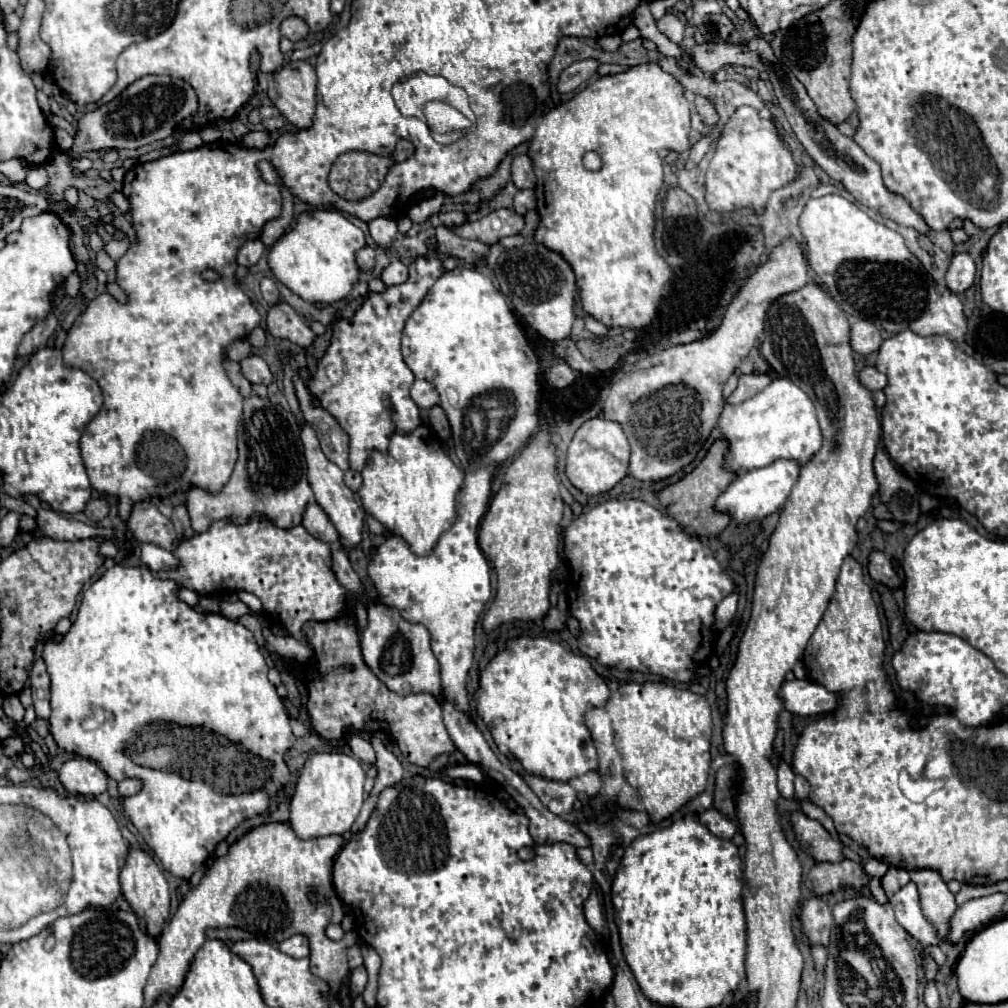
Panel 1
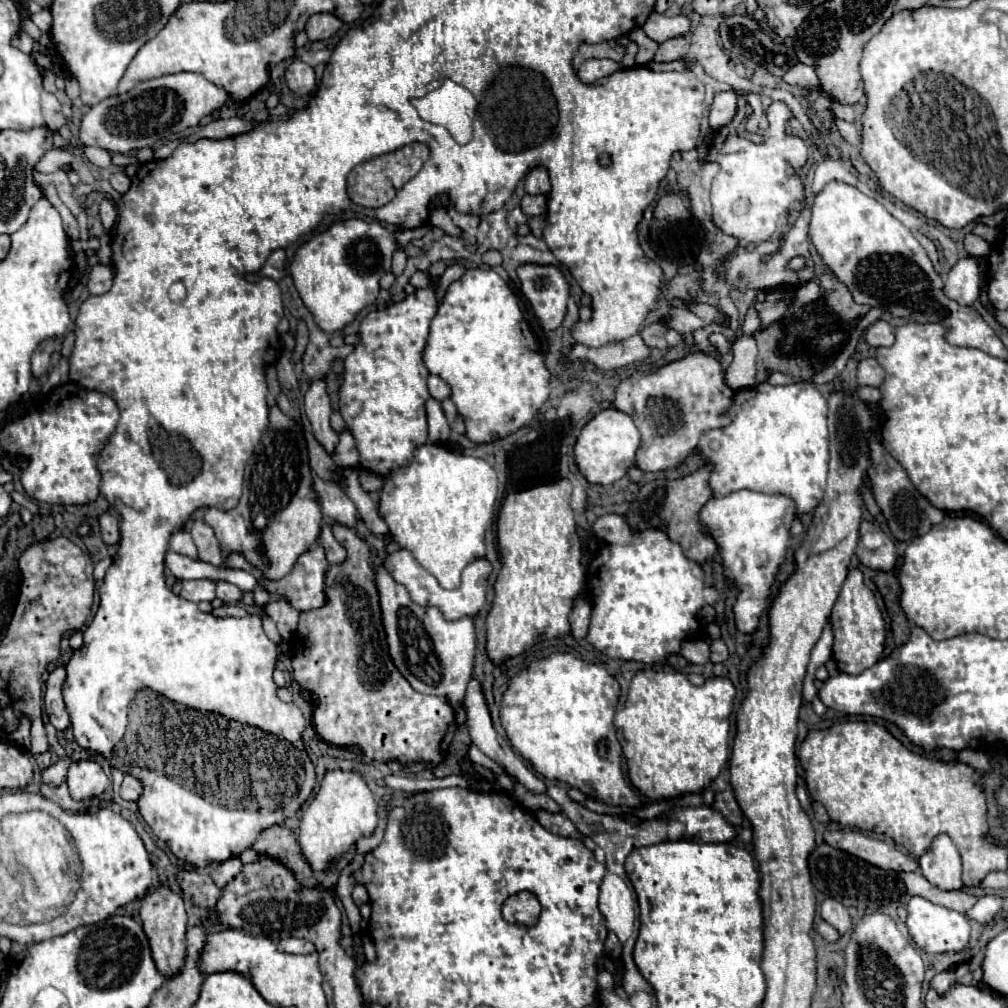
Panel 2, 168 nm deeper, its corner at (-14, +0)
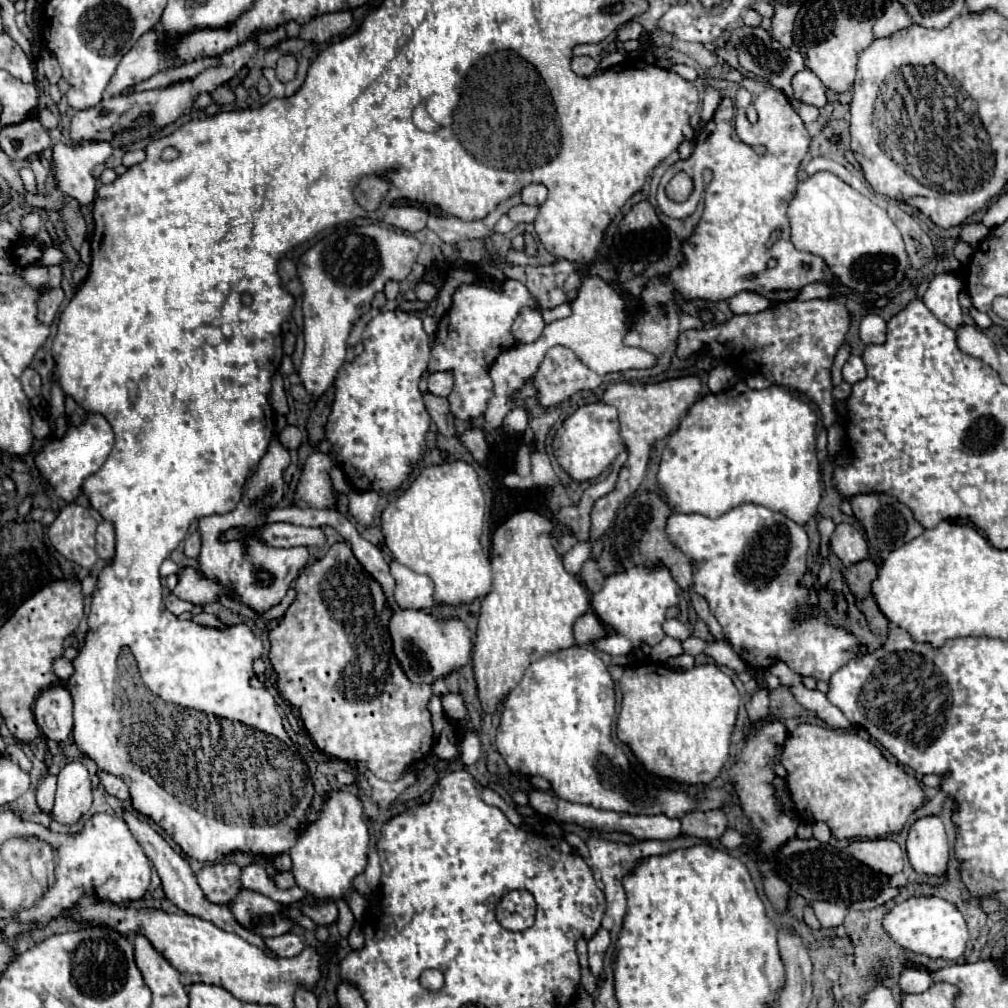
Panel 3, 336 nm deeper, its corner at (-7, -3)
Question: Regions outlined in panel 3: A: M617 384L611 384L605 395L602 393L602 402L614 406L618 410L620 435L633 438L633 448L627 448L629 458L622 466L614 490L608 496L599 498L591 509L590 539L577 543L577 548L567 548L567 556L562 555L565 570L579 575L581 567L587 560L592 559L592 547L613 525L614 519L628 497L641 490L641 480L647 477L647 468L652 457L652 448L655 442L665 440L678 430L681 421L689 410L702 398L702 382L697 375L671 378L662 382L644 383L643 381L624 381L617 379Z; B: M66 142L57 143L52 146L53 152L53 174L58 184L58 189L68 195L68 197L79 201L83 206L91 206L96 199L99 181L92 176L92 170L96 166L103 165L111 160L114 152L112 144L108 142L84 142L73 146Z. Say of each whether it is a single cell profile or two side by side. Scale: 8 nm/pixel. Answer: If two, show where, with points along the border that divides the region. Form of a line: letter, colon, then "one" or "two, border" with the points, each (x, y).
A: one
B: one

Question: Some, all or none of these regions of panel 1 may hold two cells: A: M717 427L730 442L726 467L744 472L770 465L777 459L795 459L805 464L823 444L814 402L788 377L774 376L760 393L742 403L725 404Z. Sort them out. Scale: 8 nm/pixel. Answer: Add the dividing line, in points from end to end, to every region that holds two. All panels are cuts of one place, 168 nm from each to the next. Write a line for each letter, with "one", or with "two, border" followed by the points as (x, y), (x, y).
A: one

